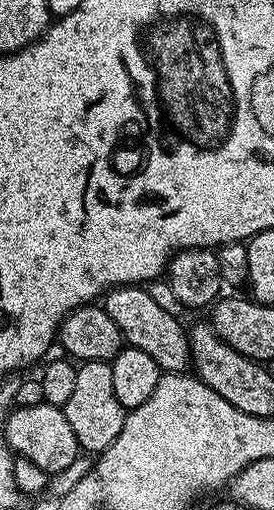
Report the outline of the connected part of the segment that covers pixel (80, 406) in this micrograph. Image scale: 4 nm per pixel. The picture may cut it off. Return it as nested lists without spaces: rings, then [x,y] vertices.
[[[87,360],[77,364],[75,387],[71,398],[63,405],[67,423],[75,433],[78,449],[85,454],[100,454],[119,438],[127,410],[115,398],[115,385],[111,379],[111,363],[108,360]]]

